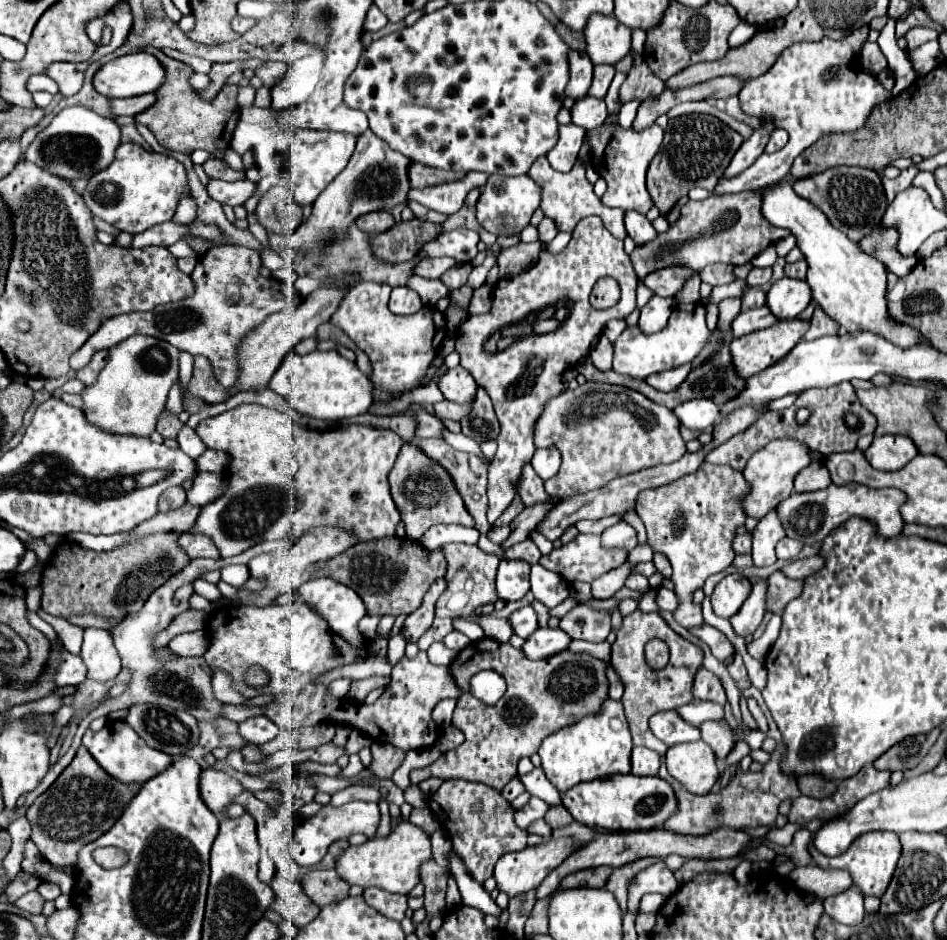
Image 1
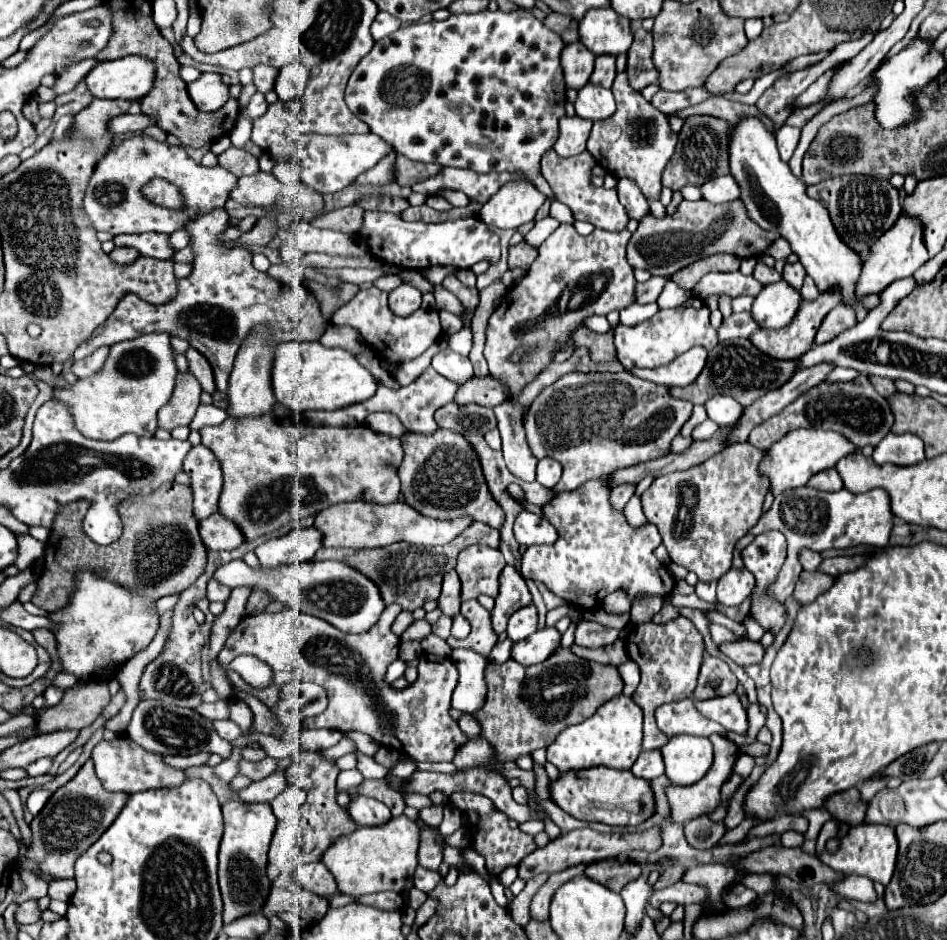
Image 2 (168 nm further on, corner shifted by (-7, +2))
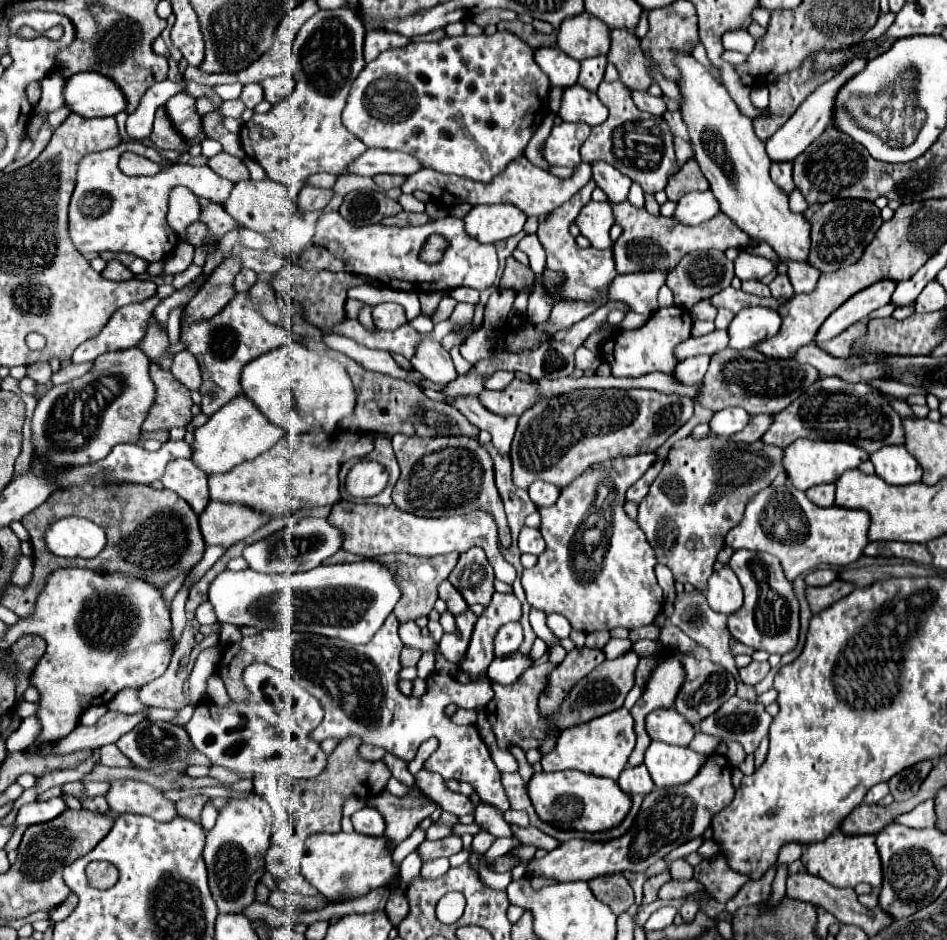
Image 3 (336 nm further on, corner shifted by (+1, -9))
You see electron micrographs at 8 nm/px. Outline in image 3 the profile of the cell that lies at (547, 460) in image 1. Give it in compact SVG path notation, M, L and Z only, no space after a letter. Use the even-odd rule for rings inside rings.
M534 482L530 488L530 498L532 502L536 504L536 508L546 508L546 506L554 506L554 502L558 500L558 494L560 490L554 486L554 484L548 484L548 482Z

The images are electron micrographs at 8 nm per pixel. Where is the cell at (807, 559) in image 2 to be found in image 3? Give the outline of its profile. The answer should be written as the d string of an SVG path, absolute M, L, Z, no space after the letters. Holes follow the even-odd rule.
M818 568L818 570L814 570L812 574L806 576L808 586L826 586L834 580L838 580L838 572L830 570L830 568Z

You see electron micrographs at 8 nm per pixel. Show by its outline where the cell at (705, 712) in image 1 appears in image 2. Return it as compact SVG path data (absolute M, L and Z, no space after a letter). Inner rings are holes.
M726 695L726 697L714 697L714 699L704 699L694 703L698 713L704 717L720 723L726 731L736 731L736 733L746 733L748 721L746 721L746 711L738 697Z

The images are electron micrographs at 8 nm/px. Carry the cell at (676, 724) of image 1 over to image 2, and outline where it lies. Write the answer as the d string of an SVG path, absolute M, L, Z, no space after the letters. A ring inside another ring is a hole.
M682 699L676 703L666 703L656 709L656 723L662 733L668 737L676 735L698 735L698 737L710 737L712 733L726 735L726 731L720 727L720 723L714 723L706 717L702 717L692 699Z

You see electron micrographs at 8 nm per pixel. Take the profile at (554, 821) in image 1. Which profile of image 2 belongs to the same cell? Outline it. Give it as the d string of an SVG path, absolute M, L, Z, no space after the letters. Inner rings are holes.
M534 765L534 773L536 773L536 793L542 801L550 801L550 779L544 771L544 767Z

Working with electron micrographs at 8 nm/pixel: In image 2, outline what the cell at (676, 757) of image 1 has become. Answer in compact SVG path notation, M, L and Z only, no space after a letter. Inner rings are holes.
M678 735L662 747L666 777L674 785L690 785L700 781L714 761L712 743L706 737Z

